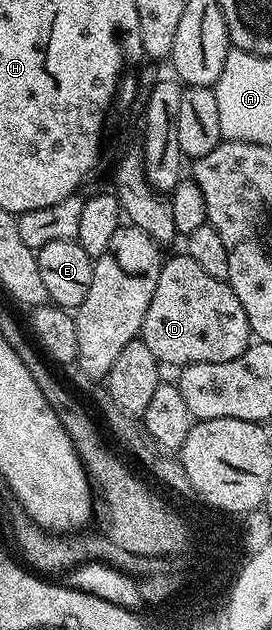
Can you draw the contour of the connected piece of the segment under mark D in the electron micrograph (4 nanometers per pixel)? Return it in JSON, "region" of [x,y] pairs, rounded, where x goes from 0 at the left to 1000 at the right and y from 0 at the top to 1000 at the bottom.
{"region":[[[662,403],[625,411],[618,406],[592,419],[570,471],[540,484],[511,537],[570,560],[581,576],[625,576],[640,586],[879,567],[923,543],[908,497],[879,484],[879,471],[864,471],[831,444],[776,440],[721,414],[702,414],[695,403]]]}

